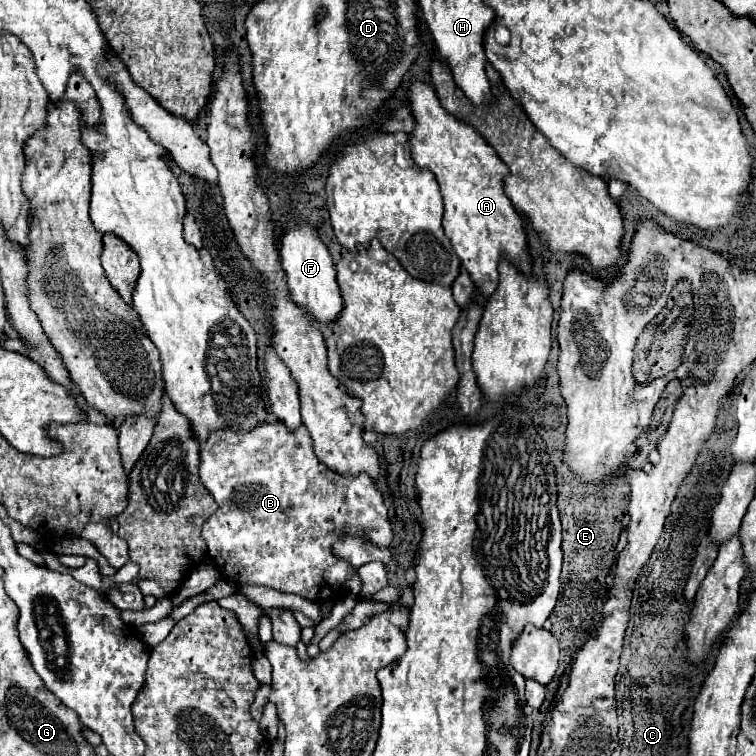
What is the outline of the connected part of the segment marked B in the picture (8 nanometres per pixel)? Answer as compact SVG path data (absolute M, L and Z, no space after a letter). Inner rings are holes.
M264 422L264 424L260 424L258 428L254 428L252 432L246 432L246 434L234 432L234 430L216 430L216 432L212 432L208 436L208 440L200 444L200 480L206 486L206 490L212 494L216 504L218 504L218 510L214 512L214 516L202 528L202 538L206 540L208 554L210 554L212 562L216 564L216 568L220 570L222 578L232 582L234 586L256 584L256 586L274 588L274 590L284 592L284 594L298 594L298 596L302 596L302 598L306 598L310 602L316 602L316 604L326 604L326 602L332 602L336 596L340 598L342 588L348 582L348 576L354 576L358 572L356 566L352 566L350 562L346 562L346 560L342 560L342 558L338 558L334 554L334 544L338 540L342 540L352 530L354 530L354 536L358 536L362 540L368 540L376 548L390 548L390 544L394 540L392 526L390 526L390 520L388 520L388 510L386 510L386 506L382 502L382 494L378 492L376 484L366 474L342 476L342 474L336 474L336 472L328 470L316 458L314 448L312 448L312 438L310 438L310 434L308 434L308 430L304 426L300 426L296 432L290 432L282 422Z

